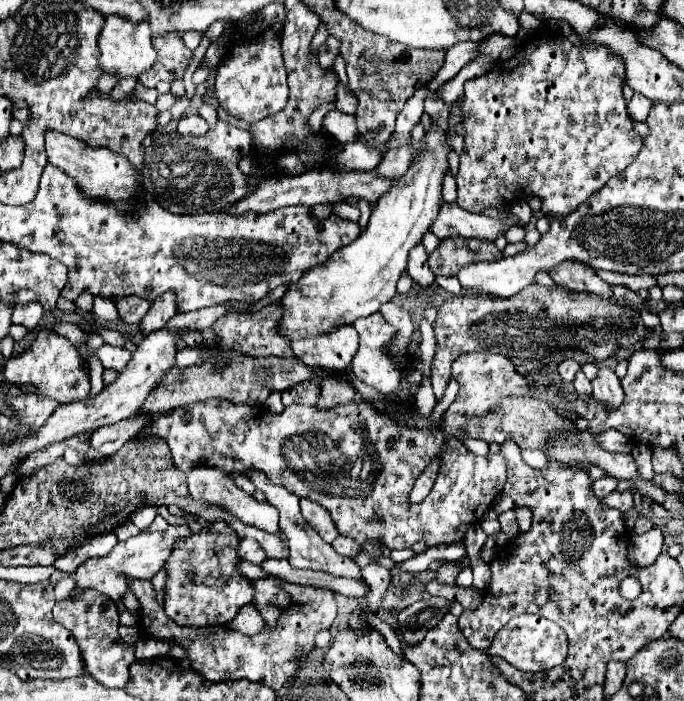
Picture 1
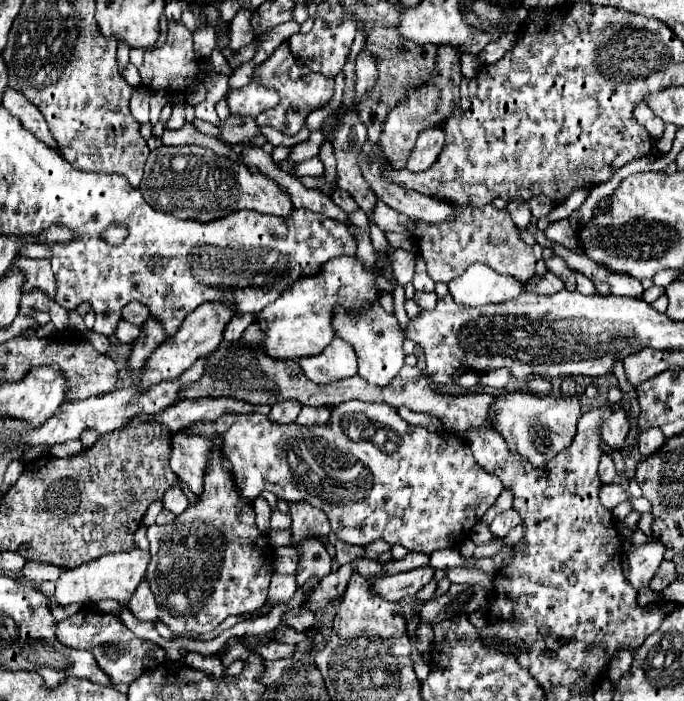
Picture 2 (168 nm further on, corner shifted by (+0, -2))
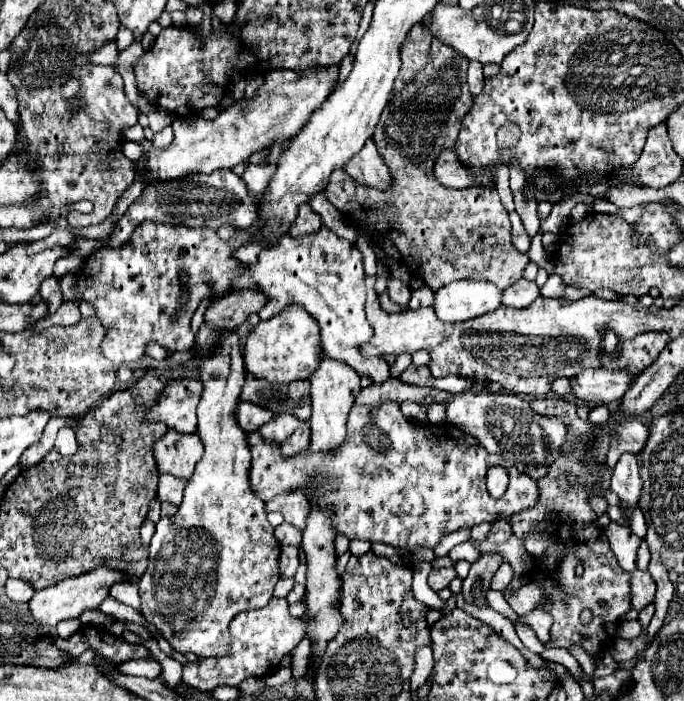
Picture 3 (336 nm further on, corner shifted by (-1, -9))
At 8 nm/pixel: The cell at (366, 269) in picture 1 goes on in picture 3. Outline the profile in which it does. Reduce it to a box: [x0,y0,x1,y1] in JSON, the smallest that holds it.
[243,307,319,383]

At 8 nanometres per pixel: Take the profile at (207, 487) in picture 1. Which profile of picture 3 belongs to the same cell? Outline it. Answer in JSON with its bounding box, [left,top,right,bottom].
[155,429,203,479]

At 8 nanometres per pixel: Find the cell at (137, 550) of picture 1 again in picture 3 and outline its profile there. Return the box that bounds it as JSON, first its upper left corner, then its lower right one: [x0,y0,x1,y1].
[29,567,127,627]

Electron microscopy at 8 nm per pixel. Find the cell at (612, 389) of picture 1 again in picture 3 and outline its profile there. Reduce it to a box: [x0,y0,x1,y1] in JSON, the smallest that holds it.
[611,453,643,521]

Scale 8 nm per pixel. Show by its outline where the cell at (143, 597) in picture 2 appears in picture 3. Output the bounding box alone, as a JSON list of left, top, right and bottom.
[111,581,141,609]

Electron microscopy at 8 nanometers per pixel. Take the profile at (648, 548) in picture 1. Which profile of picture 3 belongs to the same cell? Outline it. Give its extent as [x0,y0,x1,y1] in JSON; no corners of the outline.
[631,569,655,611]

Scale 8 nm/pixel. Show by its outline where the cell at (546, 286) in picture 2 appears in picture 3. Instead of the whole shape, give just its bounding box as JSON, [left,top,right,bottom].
[503,279,539,309]

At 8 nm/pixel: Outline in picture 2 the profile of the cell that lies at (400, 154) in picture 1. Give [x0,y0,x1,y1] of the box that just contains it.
[406,126,444,172]

